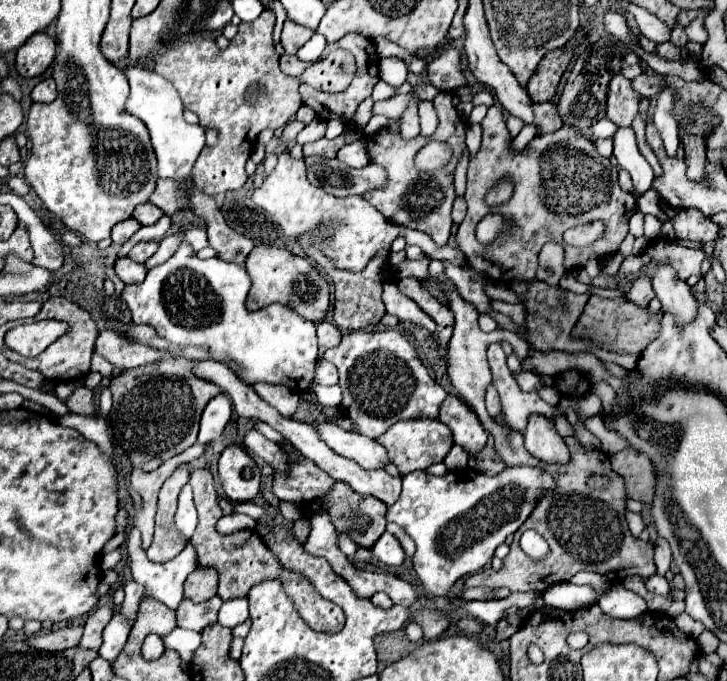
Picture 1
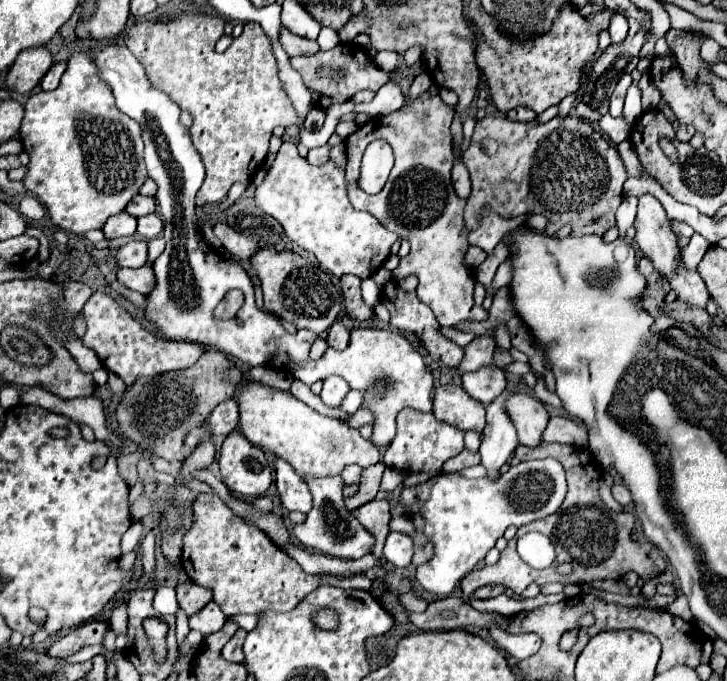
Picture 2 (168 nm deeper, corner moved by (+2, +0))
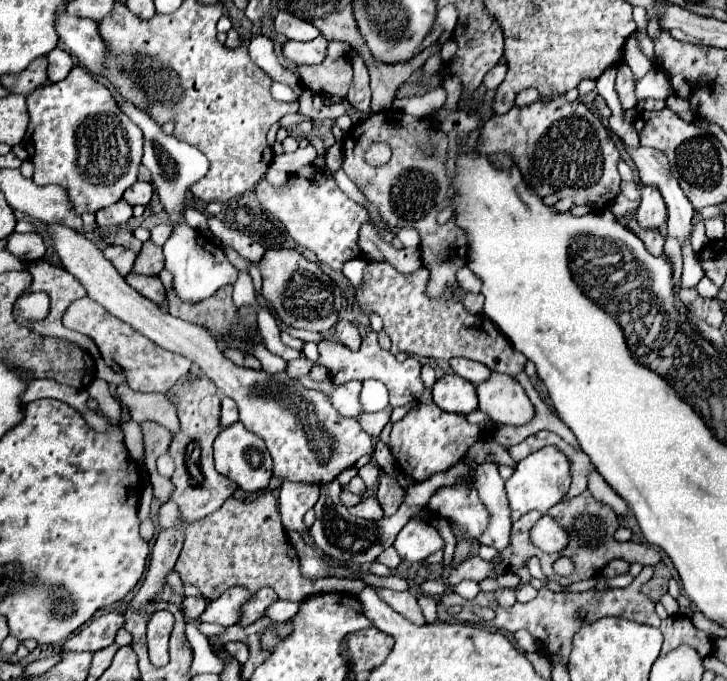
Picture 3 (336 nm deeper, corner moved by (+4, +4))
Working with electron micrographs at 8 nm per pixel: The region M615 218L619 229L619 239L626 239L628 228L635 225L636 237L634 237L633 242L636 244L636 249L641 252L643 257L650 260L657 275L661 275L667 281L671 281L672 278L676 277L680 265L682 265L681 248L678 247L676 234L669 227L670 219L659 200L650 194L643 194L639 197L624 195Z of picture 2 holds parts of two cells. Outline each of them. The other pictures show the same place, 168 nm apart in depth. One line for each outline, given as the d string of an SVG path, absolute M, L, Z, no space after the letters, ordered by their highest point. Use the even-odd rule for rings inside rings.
M643 194L638 197L638 215L635 218L636 237L633 242L636 249L641 252L643 257L648 258L653 264L657 275L667 281L671 281L679 272L681 262L681 248L678 247L677 237L669 227L669 218L662 206L654 196Z
M626 196L622 199L622 204L618 206L615 214L616 225L619 229L619 239L626 239L627 230L635 225L635 218L638 215L638 197Z

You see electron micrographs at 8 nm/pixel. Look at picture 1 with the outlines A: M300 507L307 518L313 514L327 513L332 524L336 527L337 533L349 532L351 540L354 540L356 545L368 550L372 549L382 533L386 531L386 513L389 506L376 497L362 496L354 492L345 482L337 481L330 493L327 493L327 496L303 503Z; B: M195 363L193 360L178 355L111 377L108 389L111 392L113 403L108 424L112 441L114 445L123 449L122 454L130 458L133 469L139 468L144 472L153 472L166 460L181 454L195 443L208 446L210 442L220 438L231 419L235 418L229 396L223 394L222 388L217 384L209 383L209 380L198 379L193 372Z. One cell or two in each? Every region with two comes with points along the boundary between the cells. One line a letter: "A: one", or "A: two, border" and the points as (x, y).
A: one
B: two, border (222, 393), (216, 395), (203, 408), (198, 424), (197, 442)

